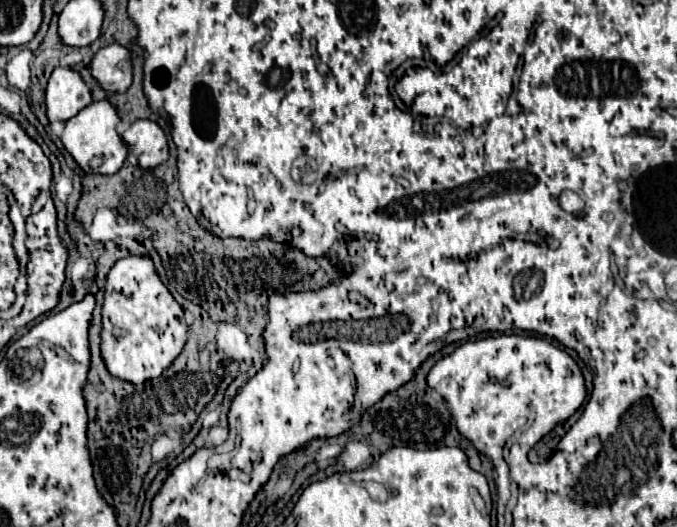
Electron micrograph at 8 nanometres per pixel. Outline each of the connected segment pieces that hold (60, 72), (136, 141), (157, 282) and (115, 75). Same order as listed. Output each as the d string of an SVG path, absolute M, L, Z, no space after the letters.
M57 67L45 89L49 121L69 121L93 101L89 85L71 67Z
M151 119L135 121L125 133L125 143L129 143L129 151L139 157L139 167L153 169L159 163L169 159L169 143L163 129Z
M131 255L119 259L107 275L103 303L101 355L111 375L129 383L157 379L177 355L189 337L189 323L183 319L183 307L169 293L149 255Z
M121 43L103 47L91 61L93 77L101 83L103 89L113 93L123 93L133 83L131 53Z

